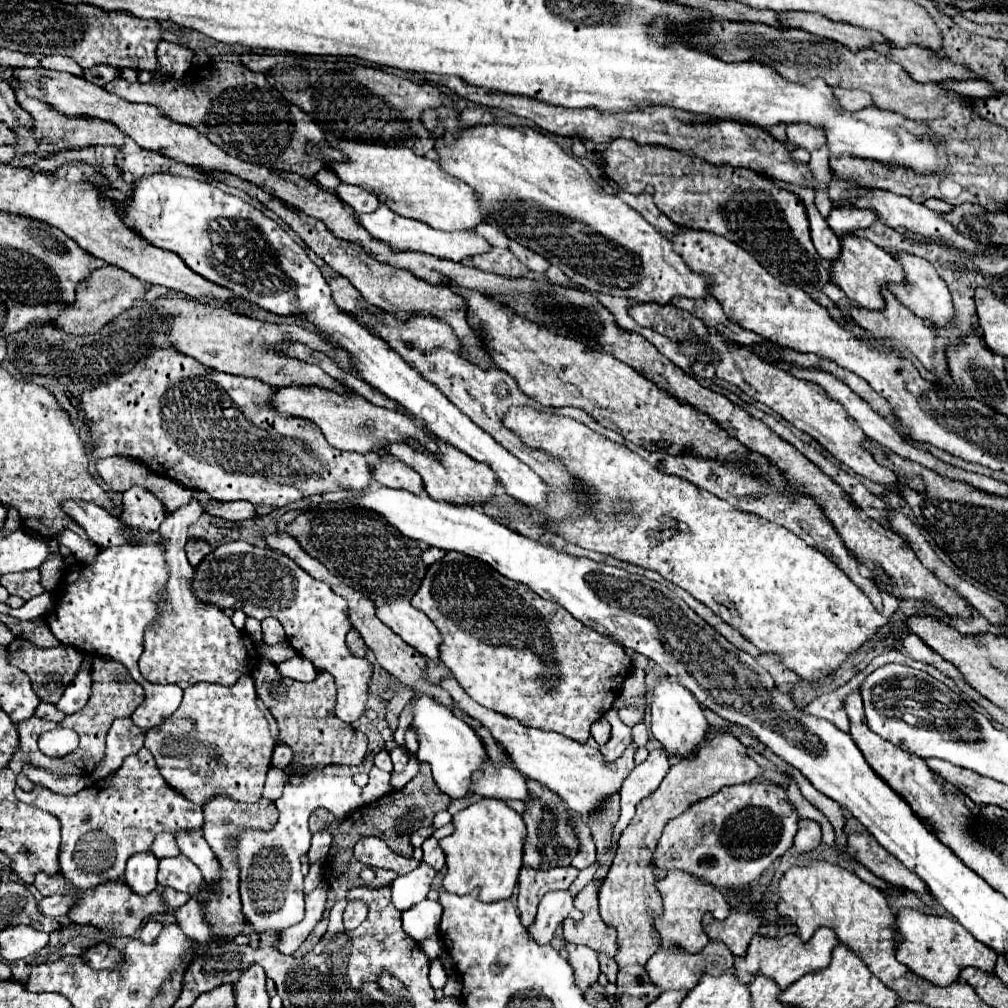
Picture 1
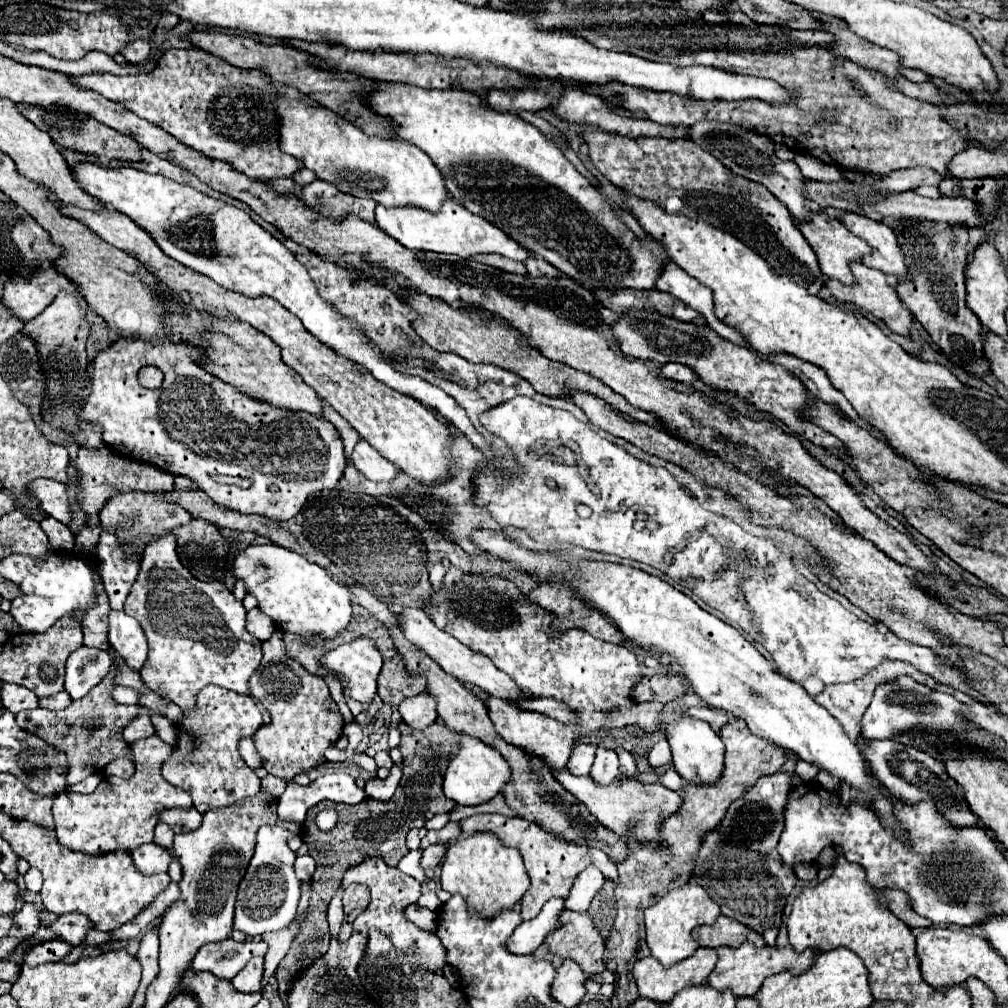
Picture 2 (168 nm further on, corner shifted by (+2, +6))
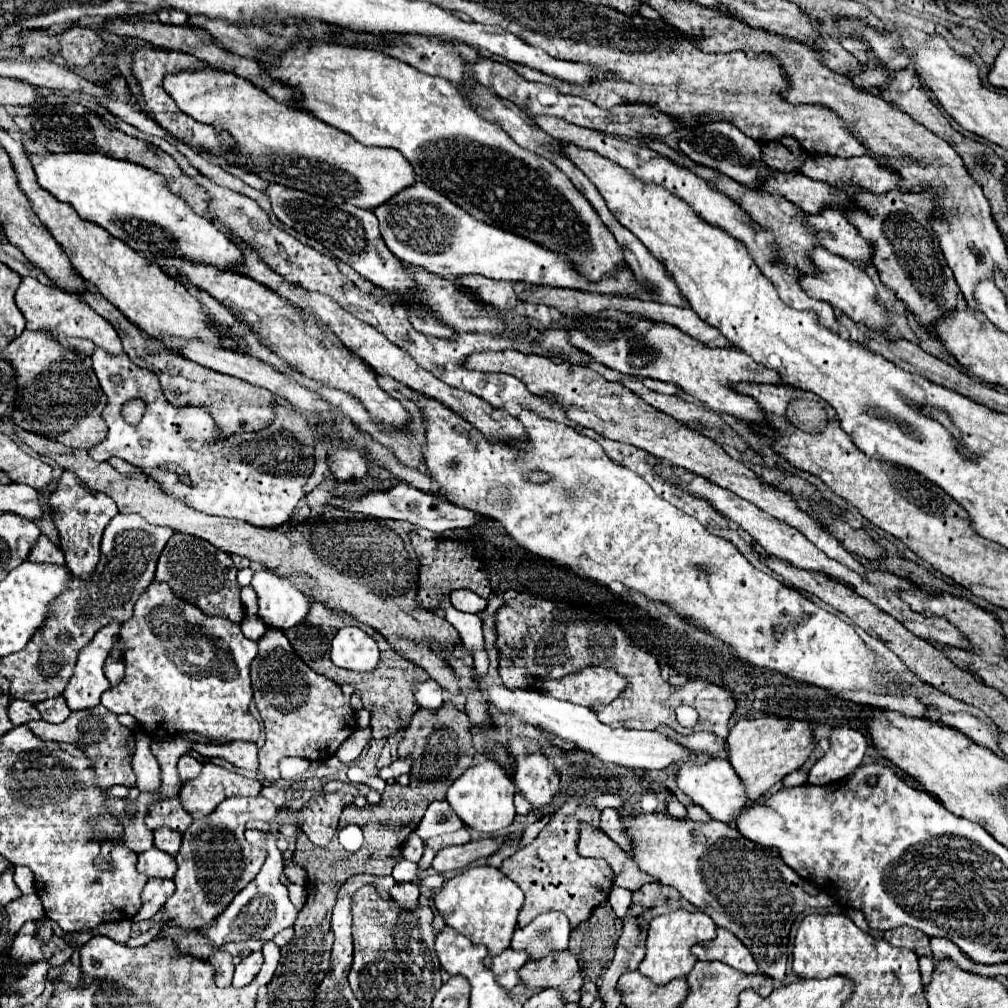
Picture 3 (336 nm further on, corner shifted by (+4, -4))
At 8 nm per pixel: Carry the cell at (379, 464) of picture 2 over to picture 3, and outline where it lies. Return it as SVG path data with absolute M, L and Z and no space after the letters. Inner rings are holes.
M355 450L329 452L327 464L337 480L361 480L365 476L365 460Z

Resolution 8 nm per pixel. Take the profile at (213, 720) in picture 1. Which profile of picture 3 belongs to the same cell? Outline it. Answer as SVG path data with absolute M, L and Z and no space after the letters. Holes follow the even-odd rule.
M205 764L201 776L183 784L179 798L193 818L209 816L219 802L231 796L259 796L261 782L239 776L215 764Z

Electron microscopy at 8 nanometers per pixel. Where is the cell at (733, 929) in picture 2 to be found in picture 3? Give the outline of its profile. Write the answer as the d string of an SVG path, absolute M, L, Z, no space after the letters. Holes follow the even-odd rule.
M717 928L717 938L713 942L695 944L693 954L705 962L709 962L709 960L725 962L745 974L757 972L757 964L755 964L753 956L749 954L747 946L739 938L735 938L729 930L723 930L723 928Z

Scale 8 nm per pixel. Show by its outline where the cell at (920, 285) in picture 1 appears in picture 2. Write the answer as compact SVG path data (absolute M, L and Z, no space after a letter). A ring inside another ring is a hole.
M845 212L841 222L859 238L863 238L871 246L871 254L865 256L861 262L869 268L877 268L883 274L893 274L899 280L911 280L913 274L909 266L905 264L905 256L901 252L901 246L897 244L895 232L883 224L875 222L871 218Z

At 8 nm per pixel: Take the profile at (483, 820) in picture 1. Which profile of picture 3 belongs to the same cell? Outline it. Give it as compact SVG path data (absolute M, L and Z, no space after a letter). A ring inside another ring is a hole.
M477 866L445 882L433 900L437 912L443 916L449 928L467 936L471 942L483 944L493 958L511 944L511 934L517 926L517 914L523 906L523 892L501 870L491 866Z

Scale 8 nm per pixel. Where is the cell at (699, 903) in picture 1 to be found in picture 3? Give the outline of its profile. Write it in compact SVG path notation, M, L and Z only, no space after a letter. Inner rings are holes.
M675 910L665 916L657 916L649 924L649 936L647 936L647 954L643 962L639 964L639 972L649 978L651 982L663 986L675 978L683 978L691 972L697 958L691 954L691 946L699 942L707 942L715 938L715 922L701 910L697 912L685 912Z

